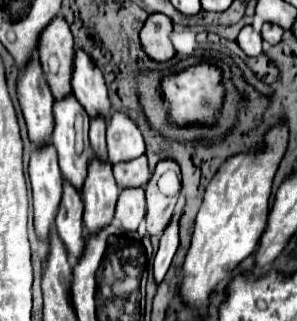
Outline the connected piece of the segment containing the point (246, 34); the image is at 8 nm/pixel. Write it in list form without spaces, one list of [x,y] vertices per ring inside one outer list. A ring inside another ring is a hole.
[[[244,26],[236,38],[238,46],[246,52],[246,56],[262,54],[262,36],[252,26]]]

